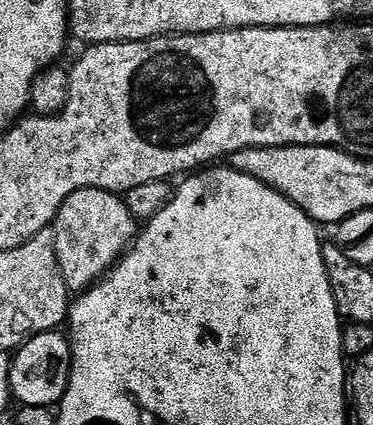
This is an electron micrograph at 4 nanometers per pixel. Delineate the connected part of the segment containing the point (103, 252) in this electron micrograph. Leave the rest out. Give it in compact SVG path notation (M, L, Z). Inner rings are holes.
M99 188L71 192L52 224L57 267L70 292L84 292L117 265L135 238L135 219L125 207L122 195Z

